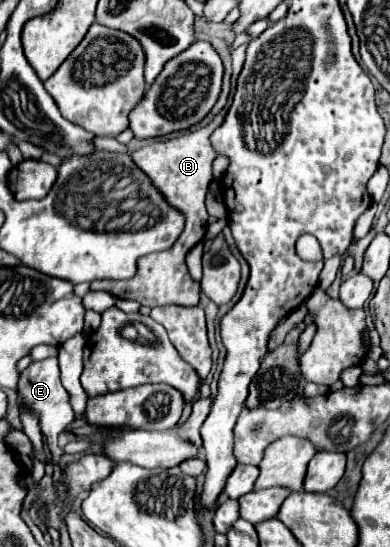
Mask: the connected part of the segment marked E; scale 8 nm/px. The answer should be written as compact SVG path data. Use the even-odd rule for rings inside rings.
M48 357L44 361L30 363L28 369L20 373L20 381L18 381L16 393L18 393L18 399L20 399L20 407L38 417L40 429L46 435L46 443L48 443L48 449L50 449L50 455L52 455L54 461L58 461L65 453L76 453L77 450L83 449L85 444L89 446L89 442L85 441L71 442L62 449L56 445L56 437L64 431L64 427L68 423L74 421L74 411L72 411L72 405L70 405L70 395L62 387L60 369L58 369L58 359L56 357Z

